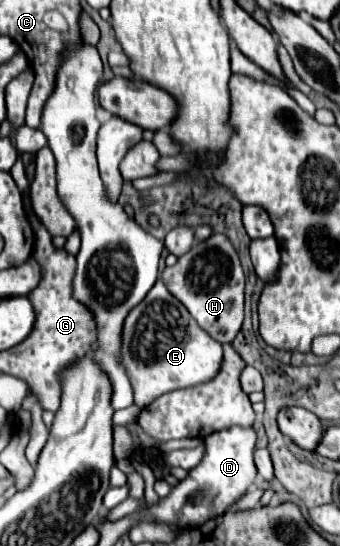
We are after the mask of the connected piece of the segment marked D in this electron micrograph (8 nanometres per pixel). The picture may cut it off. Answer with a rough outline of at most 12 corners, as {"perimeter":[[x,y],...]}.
{"perimeter":[[252,426],[206,436],[202,462],[148,520],[194,528],[256,480]]}

